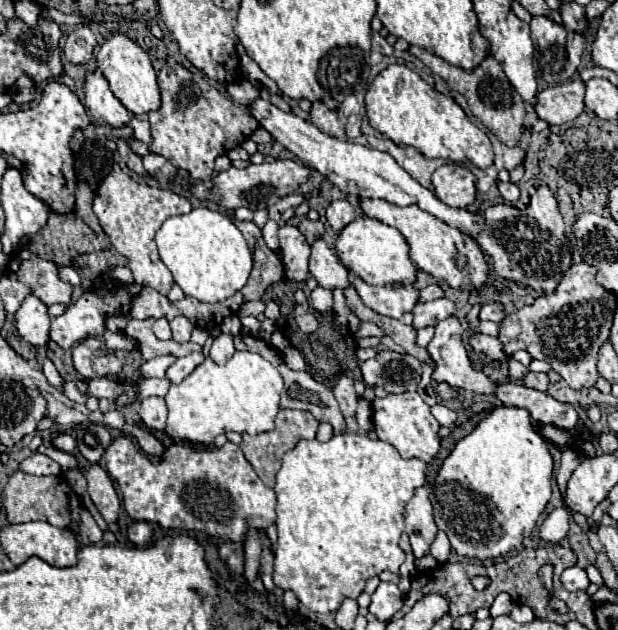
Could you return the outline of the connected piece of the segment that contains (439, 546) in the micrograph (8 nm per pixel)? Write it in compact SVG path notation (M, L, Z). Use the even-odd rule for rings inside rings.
M440 531L432 549L430 549L430 555L434 555L438 559L438 563L444 563L444 561L448 561L448 553L450 553L450 541L448 541L446 533Z

